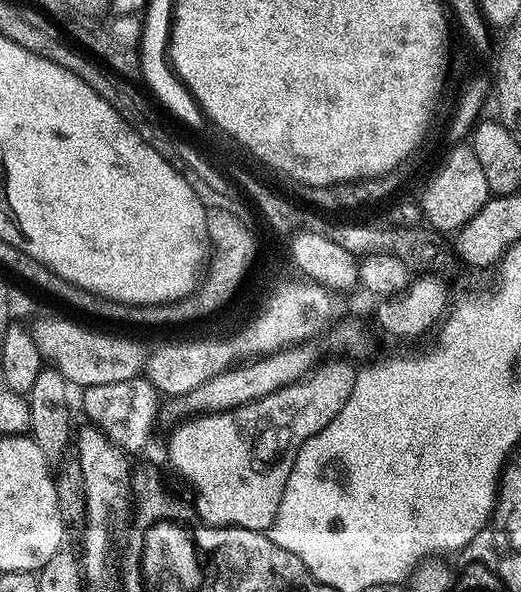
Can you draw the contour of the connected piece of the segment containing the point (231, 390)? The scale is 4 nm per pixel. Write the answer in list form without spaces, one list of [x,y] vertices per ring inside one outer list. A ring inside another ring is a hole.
[[[303,345],[298,349],[280,352],[270,359],[259,359],[254,363],[232,367],[221,375],[214,376],[213,379],[201,383],[201,387],[197,387],[189,394],[189,401],[191,401],[190,412],[195,415],[220,413],[221,411],[241,407],[250,401],[261,399],[281,387],[291,385],[295,381],[300,381],[301,378],[306,377],[312,366],[316,364],[316,361],[317,358],[315,358],[315,353],[311,350],[311,347]]]

